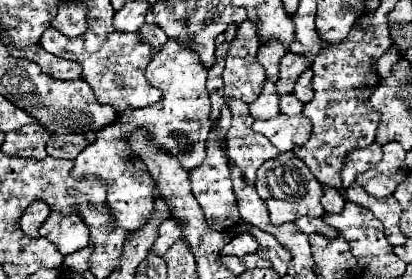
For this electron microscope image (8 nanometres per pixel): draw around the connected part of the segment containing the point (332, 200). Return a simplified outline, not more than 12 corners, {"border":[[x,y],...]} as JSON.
{"border":[[325,186],[321,198],[325,212],[337,214],[345,200],[337,190]]}

